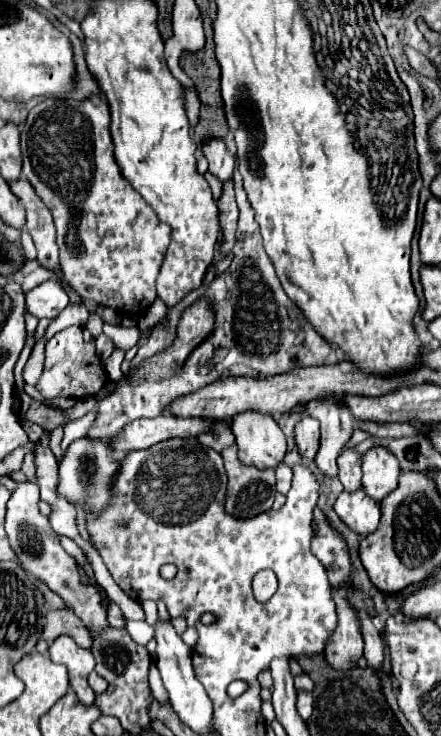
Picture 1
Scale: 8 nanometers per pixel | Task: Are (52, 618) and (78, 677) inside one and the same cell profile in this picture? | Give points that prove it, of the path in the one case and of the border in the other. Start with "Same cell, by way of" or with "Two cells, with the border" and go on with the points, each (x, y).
Two cells, with the border (50, 645), (57, 638), (59, 638), (59, 636), (67, 635), (71, 636), (71, 638), (75, 640), (77, 646), (90, 650)

